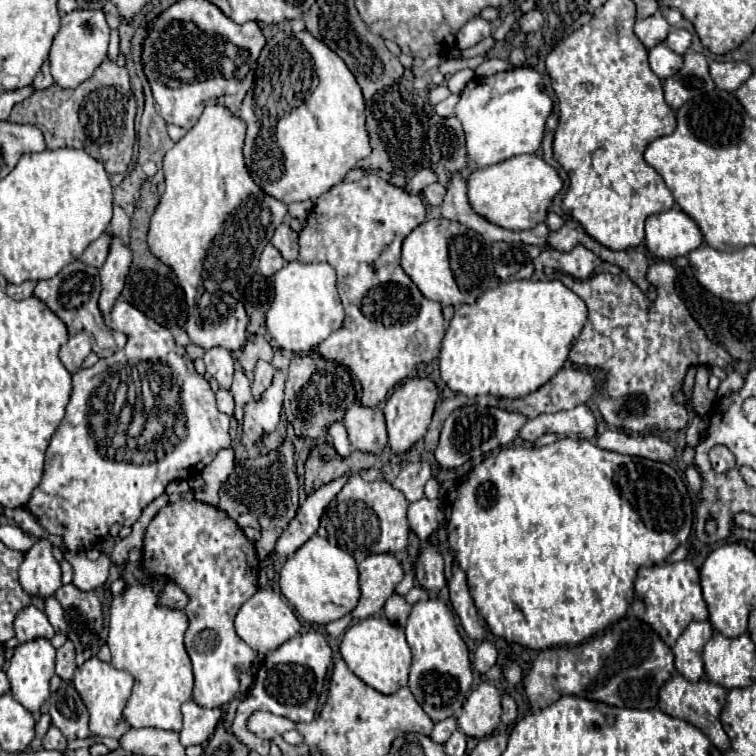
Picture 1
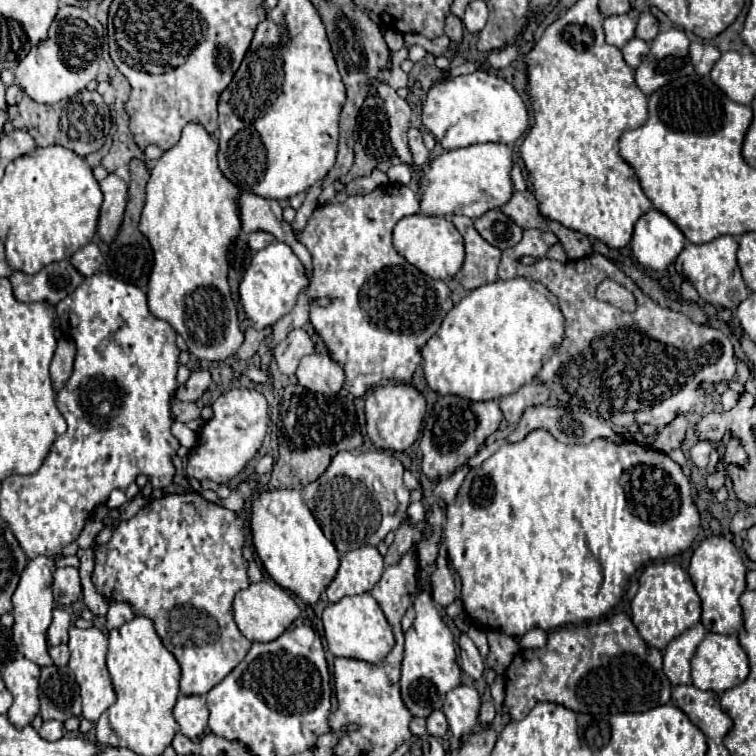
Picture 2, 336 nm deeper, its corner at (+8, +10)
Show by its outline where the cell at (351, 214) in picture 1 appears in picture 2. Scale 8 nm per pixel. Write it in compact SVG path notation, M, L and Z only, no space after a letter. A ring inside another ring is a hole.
M386 184L386 186L380 186L380 188L376 188L376 190L372 190L372 192L364 194L364 196L350 196L350 198L348 198L346 202L342 202L342 204L318 206L318 208L314 210L314 214L310 216L306 228L304 228L302 234L298 236L298 242L302 242L302 244L308 248L308 252L312 254L312 262L314 262L314 280L312 280L310 286L308 286L308 296L310 296L310 322L312 322L312 326L316 328L316 332L322 336L324 344L328 346L330 358L344 368L344 374L346 374L346 384L344 384L344 388L346 388L352 396L356 396L356 398L368 394L372 388L380 386L384 380L410 382L416 366L422 362L422 356L420 356L422 346L438 332L444 316L446 316L448 310L454 306L452 300L450 300L450 288L448 288L446 282L434 280L434 278L426 276L424 272L420 272L418 268L414 268L412 264L408 264L408 262L394 250L394 246L392 246L392 228L396 226L396 222L398 222L400 218L404 218L404 216L416 214L418 208L420 208L420 202L418 202L416 192L412 192L408 186L402 186L402 184ZM320 296L328 296L328 298L330 298L330 304L328 304L326 308L322 308L322 306L316 304L316 298L320 298Z

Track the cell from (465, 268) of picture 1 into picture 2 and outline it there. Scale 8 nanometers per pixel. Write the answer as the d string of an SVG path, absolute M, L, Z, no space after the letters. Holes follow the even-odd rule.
M412 214L402 218L394 226L394 248L412 266L436 280L450 280L462 268L464 262L464 242L456 226L442 216L422 216Z

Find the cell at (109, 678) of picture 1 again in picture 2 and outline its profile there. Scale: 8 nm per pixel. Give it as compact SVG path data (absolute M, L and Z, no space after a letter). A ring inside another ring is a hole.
M72 626L68 646L70 646L70 662L68 662L68 666L76 676L76 682L80 686L80 696L82 696L82 716L88 718L90 722L96 722L100 718L100 714L106 712L116 700L112 682L110 682L110 676L108 676L108 670L106 670L108 636L102 630L94 628L94 626L88 628L88 630Z

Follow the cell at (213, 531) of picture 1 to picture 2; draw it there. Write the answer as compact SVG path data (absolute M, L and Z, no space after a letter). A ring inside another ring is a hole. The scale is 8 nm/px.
M186 492L186 494L172 494L172 496L164 496L160 500L150 500L136 516L132 516L130 520L126 522L120 522L116 528L114 528L114 534L110 538L108 544L92 544L92 550L94 550L94 572L92 572L92 582L94 582L94 588L96 592L100 592L108 602L110 598L118 600L118 602L128 602L134 610L136 616L146 616L154 622L154 628L156 628L156 634L160 636L162 644L176 656L180 668L182 668L182 680L180 680L180 692L184 694L208 694L222 678L226 678L242 660L244 656L248 654L252 642L238 630L236 622L234 622L234 616L232 616L232 600L234 600L234 594L242 588L246 588L250 582L248 582L248 576L246 576L246 570L248 570L248 562L244 560L242 556L242 546L244 546L246 538L244 538L244 530L242 530L242 518L238 514L234 514L232 510L226 510L218 504L212 504L208 500L204 500L200 494L196 492Z

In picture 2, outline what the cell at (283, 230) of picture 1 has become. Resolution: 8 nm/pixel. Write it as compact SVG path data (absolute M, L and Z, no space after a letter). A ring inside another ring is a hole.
M240 192L238 194L238 214L240 214L240 222L242 222L244 232L250 234L250 232L264 230L264 232L274 234L276 240L292 246L296 250L298 258L302 260L302 264L308 270L312 270L312 260L310 260L308 250L296 242L292 226L288 222L284 222L282 208L276 200L262 198L252 192Z

